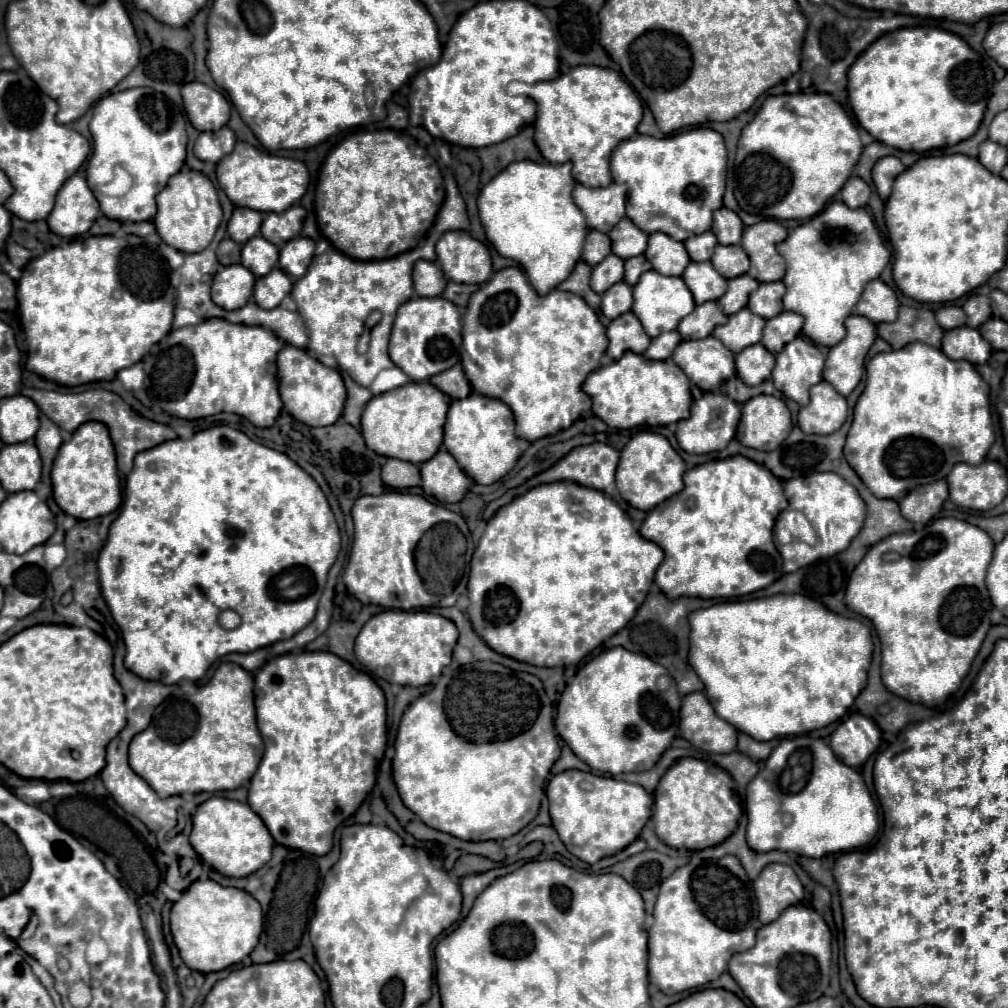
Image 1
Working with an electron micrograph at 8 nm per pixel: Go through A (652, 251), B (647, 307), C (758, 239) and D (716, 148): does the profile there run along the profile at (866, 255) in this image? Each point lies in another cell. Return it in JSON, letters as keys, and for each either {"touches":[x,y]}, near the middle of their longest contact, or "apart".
{"A":"apart","B":"apart","C":{"touches":[781,255]},"D":"apart"}

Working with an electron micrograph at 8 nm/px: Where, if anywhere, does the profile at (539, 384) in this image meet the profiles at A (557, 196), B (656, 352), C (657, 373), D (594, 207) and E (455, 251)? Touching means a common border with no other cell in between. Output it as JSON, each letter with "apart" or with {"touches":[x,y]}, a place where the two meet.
{"A":{"touches":[531,285]},"B":"apart","C":{"touches":[587,393]},"D":"apart","E":{"touches":[487,279]}}

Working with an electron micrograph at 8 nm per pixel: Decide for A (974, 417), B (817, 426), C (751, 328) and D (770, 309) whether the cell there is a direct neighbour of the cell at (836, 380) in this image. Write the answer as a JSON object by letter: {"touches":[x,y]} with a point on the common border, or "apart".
{"A":{"touches":[865,366]},"B":{"touches":[834,388]},"C":"apart","D":"apart"}

